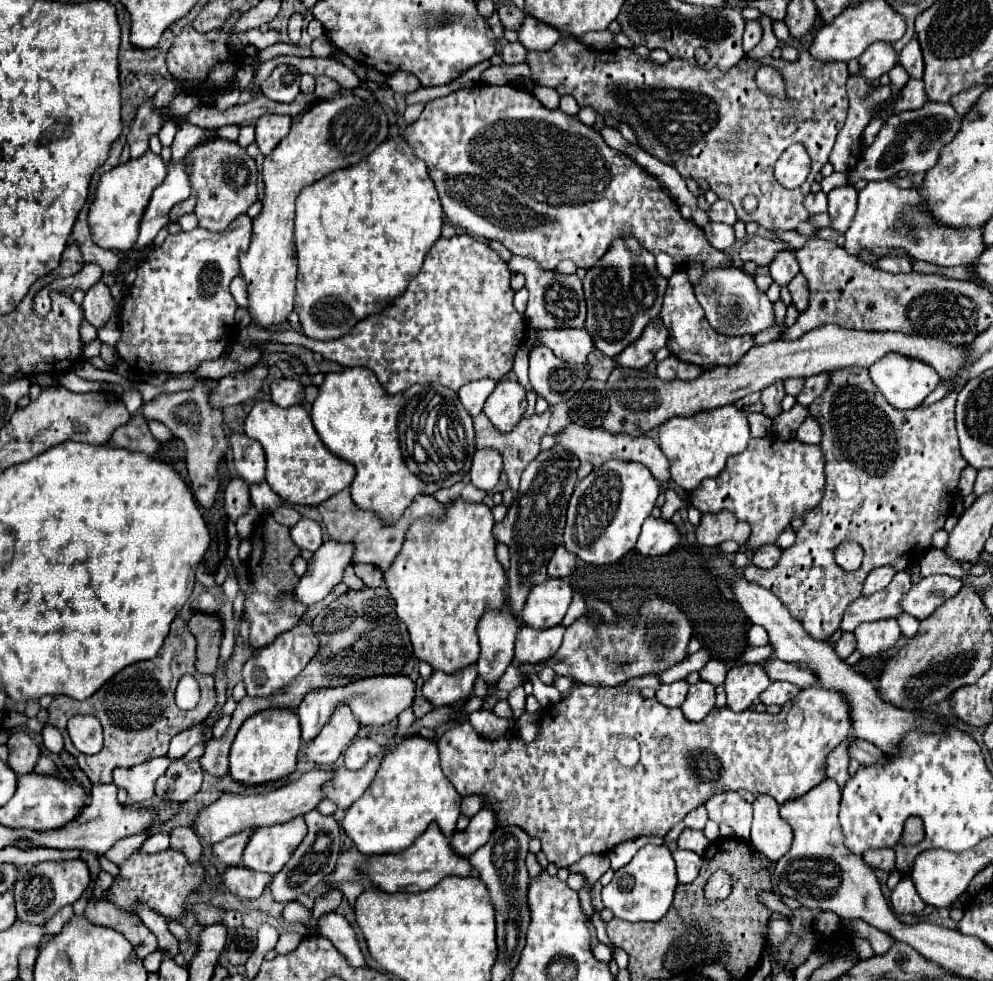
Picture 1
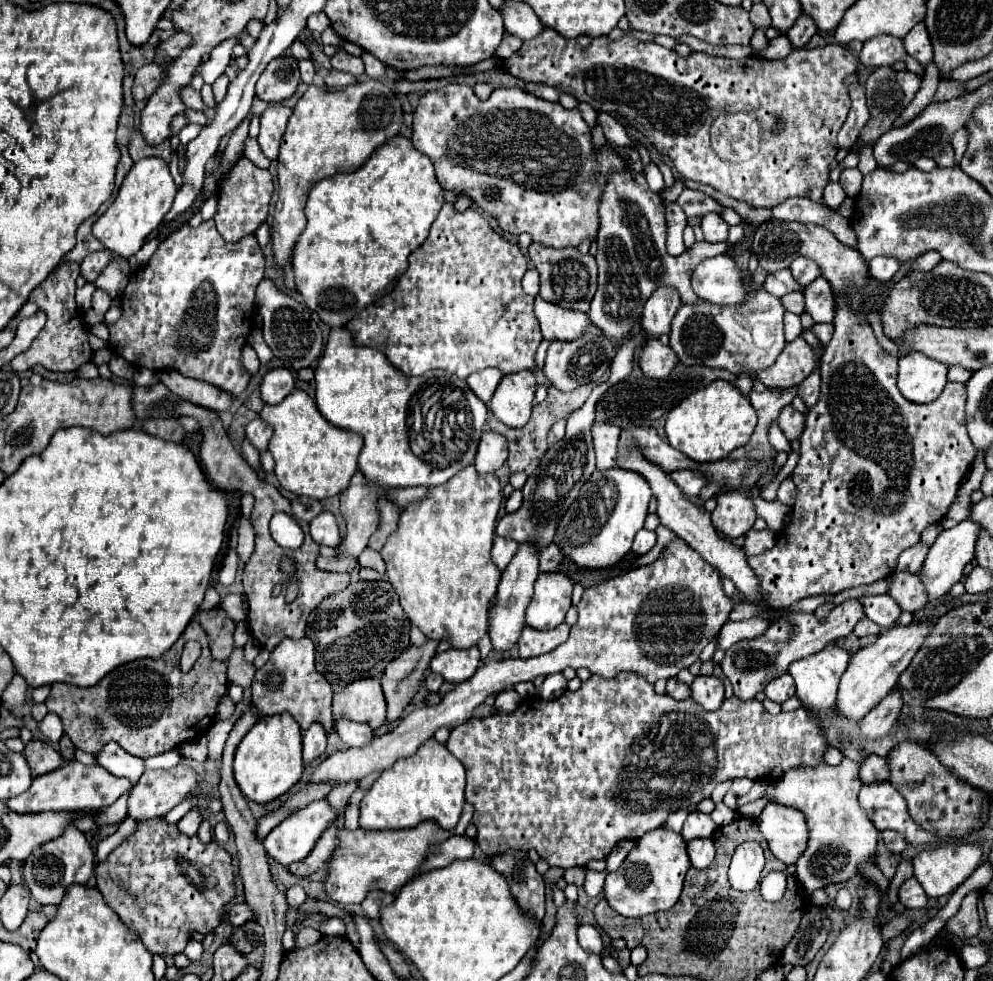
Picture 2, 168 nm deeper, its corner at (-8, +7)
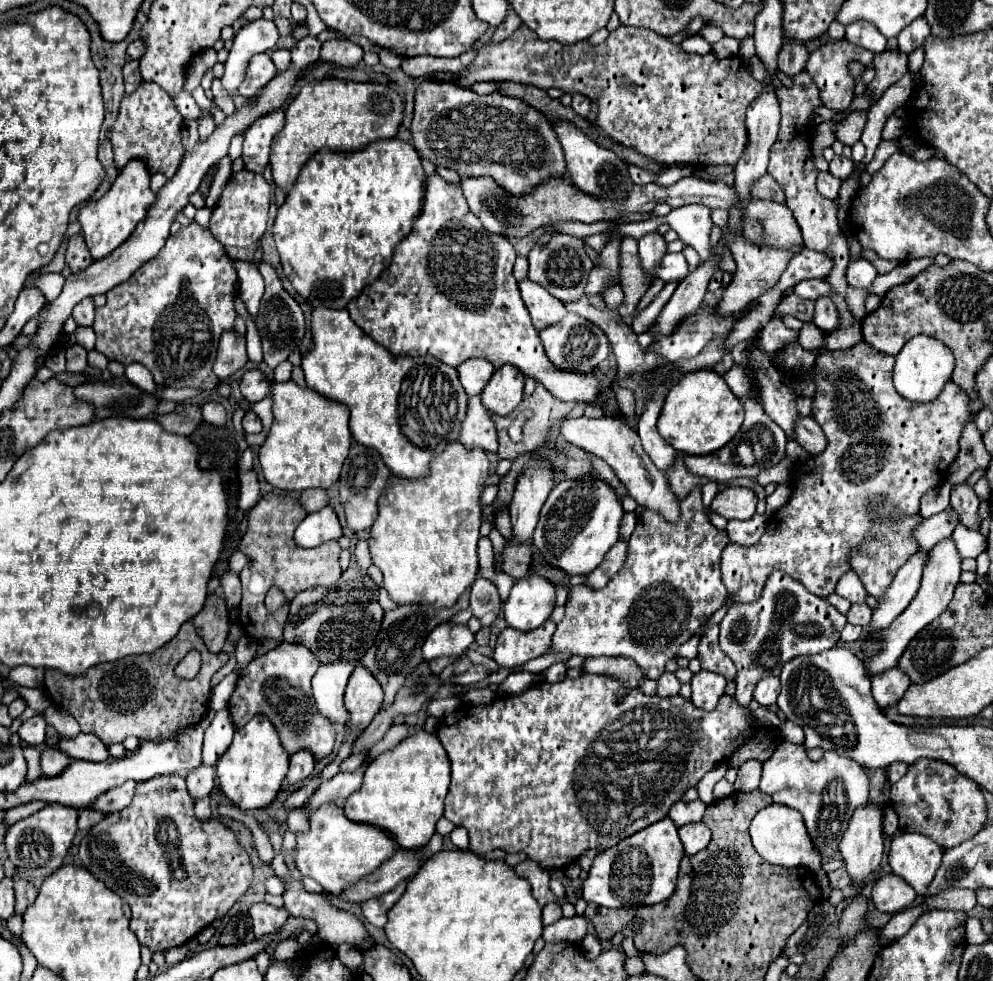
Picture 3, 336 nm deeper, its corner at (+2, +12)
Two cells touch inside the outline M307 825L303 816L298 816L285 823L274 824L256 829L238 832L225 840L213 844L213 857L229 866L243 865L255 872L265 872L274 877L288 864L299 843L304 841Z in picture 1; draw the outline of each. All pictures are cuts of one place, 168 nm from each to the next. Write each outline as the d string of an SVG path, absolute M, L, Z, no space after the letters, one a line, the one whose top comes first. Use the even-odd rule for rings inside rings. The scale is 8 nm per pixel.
M303 816L253 829L242 856L243 867L274 877L288 864L306 833L307 825Z
M247 829L242 833L238 832L225 840L213 844L213 857L223 864L237 866L242 864L242 856L247 846L253 829Z

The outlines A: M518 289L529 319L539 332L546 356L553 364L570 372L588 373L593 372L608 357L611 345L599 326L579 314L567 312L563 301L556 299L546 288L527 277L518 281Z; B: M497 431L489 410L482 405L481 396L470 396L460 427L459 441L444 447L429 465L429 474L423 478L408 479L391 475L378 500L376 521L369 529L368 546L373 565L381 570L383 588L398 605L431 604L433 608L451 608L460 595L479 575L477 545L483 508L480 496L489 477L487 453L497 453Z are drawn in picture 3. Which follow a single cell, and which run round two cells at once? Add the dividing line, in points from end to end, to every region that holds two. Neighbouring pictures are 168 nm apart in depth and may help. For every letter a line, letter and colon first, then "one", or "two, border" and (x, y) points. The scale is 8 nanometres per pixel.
A: two, border (567, 312), (558, 321), (548, 324), (539, 333)
B: two, border (459, 440), (468, 448), (481, 447), (487, 452)

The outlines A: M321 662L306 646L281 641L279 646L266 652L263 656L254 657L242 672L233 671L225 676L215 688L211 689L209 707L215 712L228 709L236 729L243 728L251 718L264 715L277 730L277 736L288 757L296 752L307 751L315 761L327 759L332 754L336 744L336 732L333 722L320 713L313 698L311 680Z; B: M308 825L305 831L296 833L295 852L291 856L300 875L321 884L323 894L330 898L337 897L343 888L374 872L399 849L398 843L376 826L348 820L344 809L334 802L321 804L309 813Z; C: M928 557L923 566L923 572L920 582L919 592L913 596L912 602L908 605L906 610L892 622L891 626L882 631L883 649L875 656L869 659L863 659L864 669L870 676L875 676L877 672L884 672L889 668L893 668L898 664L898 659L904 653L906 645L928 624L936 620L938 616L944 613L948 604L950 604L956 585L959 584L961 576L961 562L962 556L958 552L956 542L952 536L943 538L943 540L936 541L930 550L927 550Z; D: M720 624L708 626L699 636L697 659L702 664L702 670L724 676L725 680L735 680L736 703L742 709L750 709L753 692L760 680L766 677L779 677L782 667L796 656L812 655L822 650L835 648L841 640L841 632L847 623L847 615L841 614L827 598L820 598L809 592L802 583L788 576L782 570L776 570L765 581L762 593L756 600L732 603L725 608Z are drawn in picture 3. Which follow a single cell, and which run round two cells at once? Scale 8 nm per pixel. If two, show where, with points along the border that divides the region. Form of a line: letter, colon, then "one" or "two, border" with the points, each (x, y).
A: two, border (239, 673), (231, 696), (227, 701), (227, 708)
B: one
C: one
D: two, border (719, 624), (719, 647), (734, 664), (736, 668), (735, 679)

